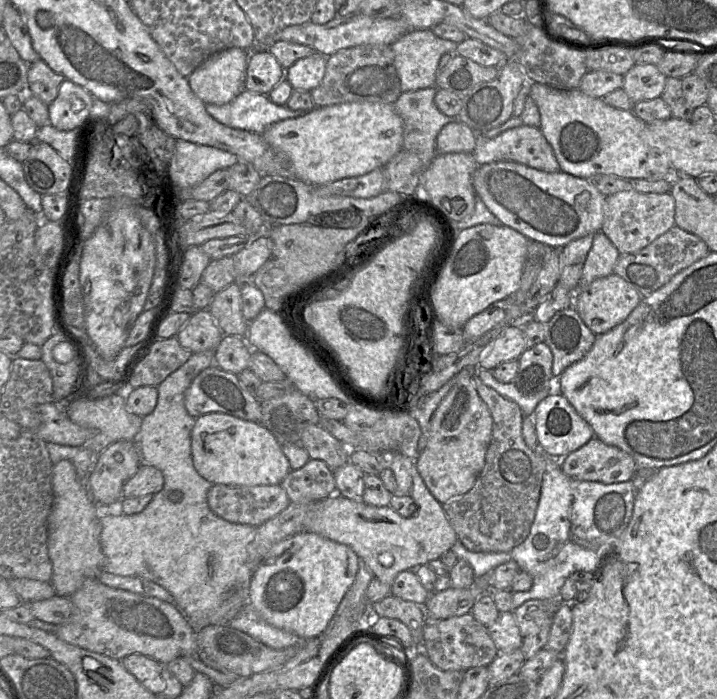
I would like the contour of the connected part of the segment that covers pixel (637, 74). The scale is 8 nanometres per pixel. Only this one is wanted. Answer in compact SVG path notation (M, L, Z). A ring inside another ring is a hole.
M635 64L623 77L622 89L635 103L661 97L667 78L653 64Z

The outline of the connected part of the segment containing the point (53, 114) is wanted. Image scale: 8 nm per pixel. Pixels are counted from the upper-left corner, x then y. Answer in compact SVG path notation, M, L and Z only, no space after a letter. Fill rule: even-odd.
M64 79L58 89L56 99L48 105L50 124L61 131L69 131L78 128L80 124L85 124L92 117L90 110L94 97L80 85Z

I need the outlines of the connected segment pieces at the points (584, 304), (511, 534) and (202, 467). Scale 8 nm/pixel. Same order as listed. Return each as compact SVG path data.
M612 273L582 286L573 294L574 308L586 326L600 335L622 323L641 301L640 293L619 275Z
M477 367L477 373L474 374L474 386L476 387L476 390L481 397L481 399L486 403L491 416L492 416L492 435L491 435L491 441L488 445L487 452L486 452L486 458L485 458L485 464L480 472L479 476L476 479L476 482L472 489L468 491L466 494L464 494L461 497L455 498L453 500L450 500L449 502L443 504L443 510L452 526L454 531L457 534L458 540L470 551L473 552L510 552L513 548L521 544L525 541L525 539L528 537L531 526L533 524L536 510L538 507L538 503L540 500L540 494L541 494L541 487L542 487L542 481L543 476L546 471L547 466L547 459L548 457L541 451L541 450L533 450L531 449L526 442L523 439L522 435L522 423L524 419L524 414L522 410L520 409L519 405L500 395L498 392L496 392L493 388L485 385L479 375L478 375L478 367Z
M210 412L195 419L191 456L196 471L212 484L274 485L280 484L291 471L282 446L266 427L221 412Z

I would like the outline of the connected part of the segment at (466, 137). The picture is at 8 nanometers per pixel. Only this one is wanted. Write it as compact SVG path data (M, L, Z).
M458 119L446 124L436 138L437 154L473 153L476 132Z

